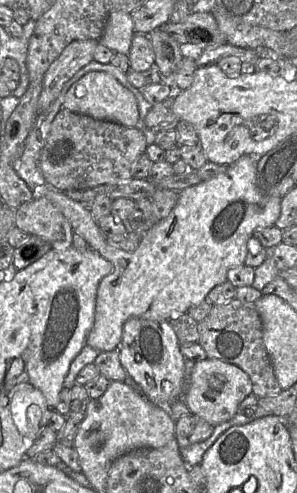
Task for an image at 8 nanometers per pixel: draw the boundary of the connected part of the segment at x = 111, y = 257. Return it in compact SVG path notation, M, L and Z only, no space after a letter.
M244 155L232 163L225 172L181 190L178 201L168 217L142 235L137 249L132 252L109 245L87 205L71 199L66 192L50 186L43 186L42 190L33 191L33 197L44 196L57 207L68 220L73 233L81 236L91 249L113 266L112 272L99 284L94 324L87 335L86 345L99 352L115 349L121 341L125 322L133 317L155 321L178 318L187 313L191 307L202 303L215 286L224 283L230 269L244 264L248 254L249 239L256 231L275 226L281 211L280 197L264 196L259 191L256 185L256 167L257 158Z

